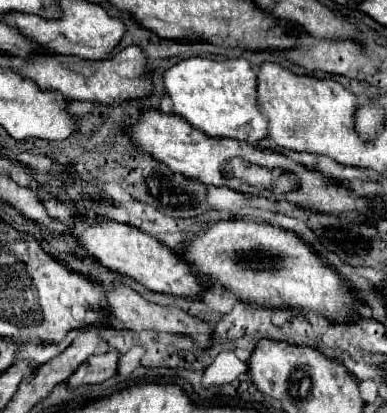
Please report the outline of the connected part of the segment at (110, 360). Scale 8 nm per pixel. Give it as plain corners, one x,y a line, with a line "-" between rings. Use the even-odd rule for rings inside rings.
108,350
104,354
94,354
68,378
68,386
76,388
82,384
100,384
114,376
118,370
118,350

